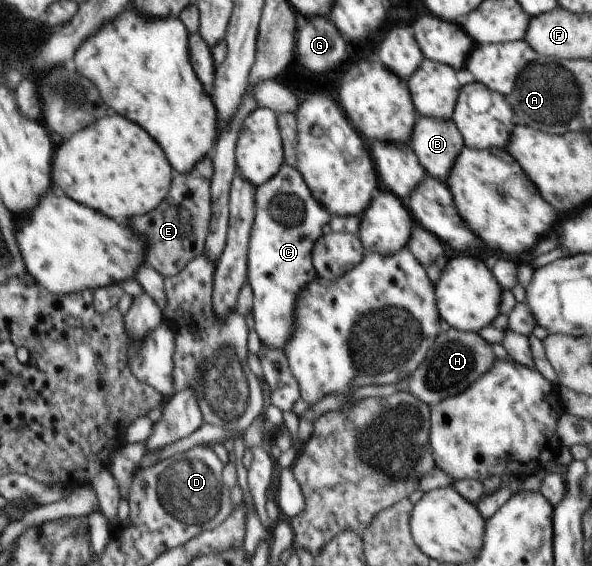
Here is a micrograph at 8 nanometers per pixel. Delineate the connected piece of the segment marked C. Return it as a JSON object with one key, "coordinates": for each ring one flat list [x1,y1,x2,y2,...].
{"coordinates":[[286,162,272,179,257,186,255,192,256,215,247,255,254,329,263,345,282,350,293,331,297,295,317,277,312,265,312,250,332,215,312,197,302,176]]}

